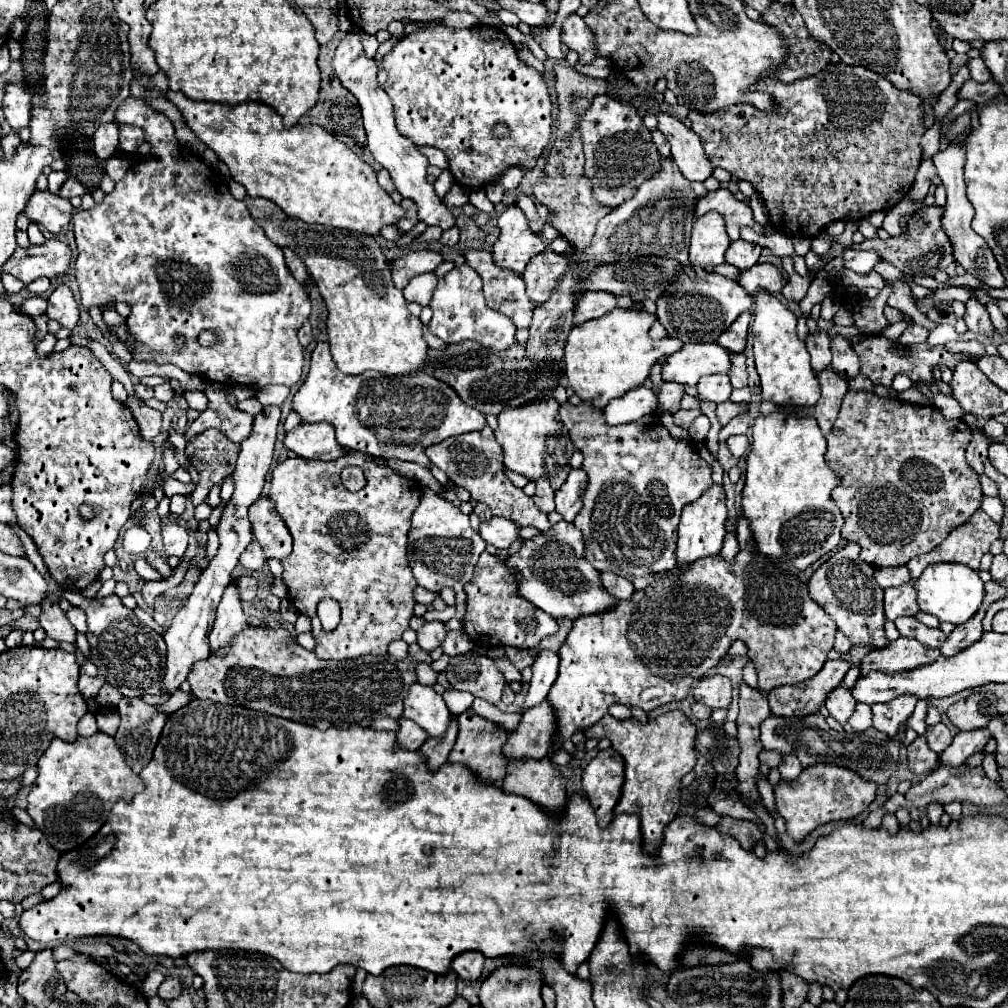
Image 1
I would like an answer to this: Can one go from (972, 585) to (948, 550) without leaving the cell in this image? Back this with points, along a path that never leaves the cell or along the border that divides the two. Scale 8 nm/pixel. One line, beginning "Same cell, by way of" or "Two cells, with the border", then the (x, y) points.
Two cells, with the border (914, 580), (920, 577), (921, 573), (933, 563), (963, 563), (963, 565), (968, 565), (971, 569), (978, 571)

